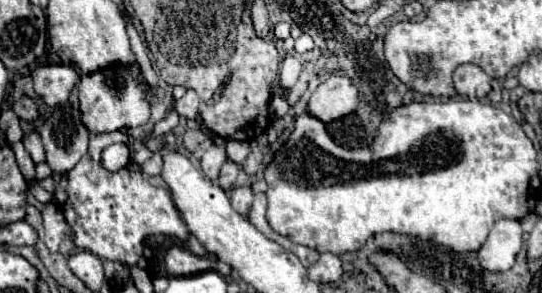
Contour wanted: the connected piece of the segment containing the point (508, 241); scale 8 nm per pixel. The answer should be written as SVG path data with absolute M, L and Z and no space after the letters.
M499 220L493 230L489 232L485 244L479 250L479 262L485 270L495 270L495 272L505 272L515 264L515 256L523 246L523 230L517 220Z

